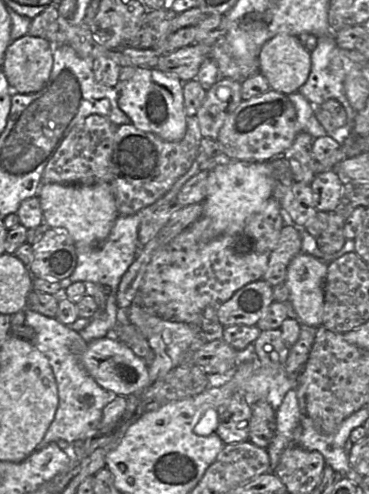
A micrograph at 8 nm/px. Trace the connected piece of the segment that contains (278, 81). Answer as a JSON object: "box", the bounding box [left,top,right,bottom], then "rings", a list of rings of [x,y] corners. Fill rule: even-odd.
{"box":[259,33,311,94],"rings":[[[279,33],[269,39],[259,54],[260,73],[267,80],[270,89],[283,94],[292,94],[307,81],[311,71],[311,53],[301,44],[298,37]]]}

